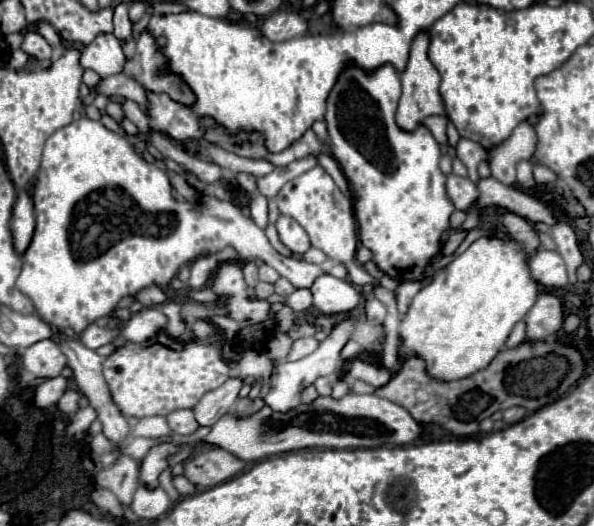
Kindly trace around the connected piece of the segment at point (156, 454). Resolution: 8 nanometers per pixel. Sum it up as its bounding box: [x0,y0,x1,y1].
[139,442,177,488]

